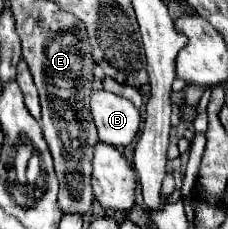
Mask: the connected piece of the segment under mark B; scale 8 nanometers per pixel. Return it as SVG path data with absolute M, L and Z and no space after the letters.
M95 90L95 94L91 94L91 112L99 140L105 144L125 148L141 132L141 112L127 98Z

